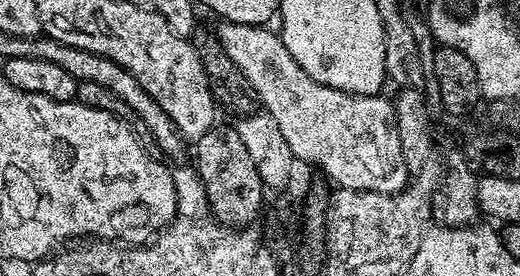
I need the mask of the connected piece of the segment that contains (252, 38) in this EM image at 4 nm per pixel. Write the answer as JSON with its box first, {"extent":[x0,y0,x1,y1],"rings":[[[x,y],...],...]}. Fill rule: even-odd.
{"extent":[215,21,410,194],"rings":[[[225,21],[219,25],[215,27],[216,36],[226,56],[250,80],[259,105],[274,116],[296,160],[321,166],[340,185],[337,187],[344,190],[397,194],[408,185],[410,164],[402,156],[396,108],[389,99],[387,102],[384,96],[347,94],[318,84],[290,56],[279,33],[267,25],[247,26]]]}

